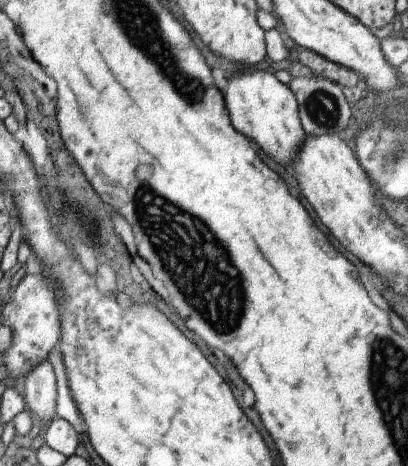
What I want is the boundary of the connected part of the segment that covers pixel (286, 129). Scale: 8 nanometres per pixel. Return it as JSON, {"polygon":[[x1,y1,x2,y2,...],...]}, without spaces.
{"polygon":[[239,68,237,72,231,73,235,76,225,84,225,90,221,88,230,123,240,135,251,140,252,144,257,144,265,156,288,171,303,144,305,134,297,101,289,87,278,82,269,72,253,71,247,74,244,69]]}

